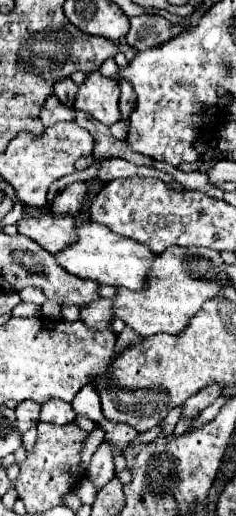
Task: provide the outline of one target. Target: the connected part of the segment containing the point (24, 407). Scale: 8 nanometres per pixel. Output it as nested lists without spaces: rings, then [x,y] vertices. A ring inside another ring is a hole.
[[[22,401],[16,407],[16,429],[20,433],[36,427],[40,421],[40,405],[36,401]]]

